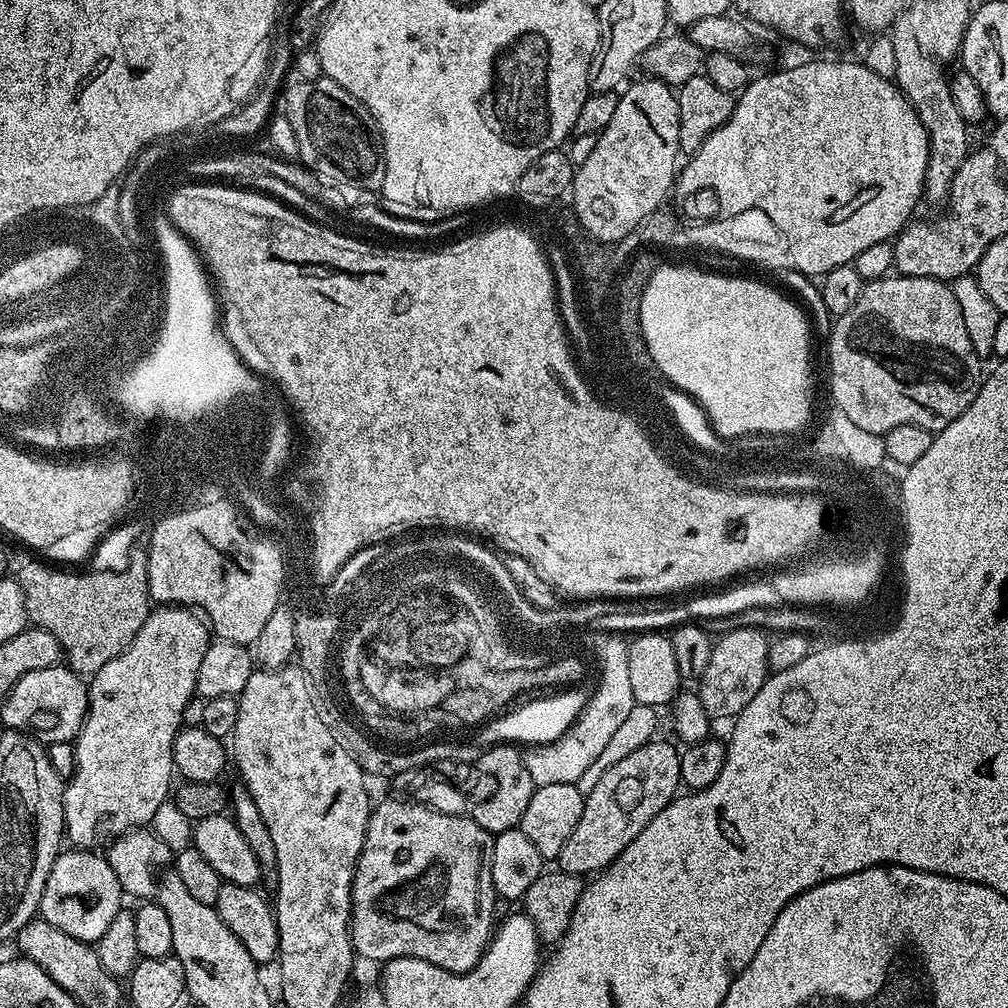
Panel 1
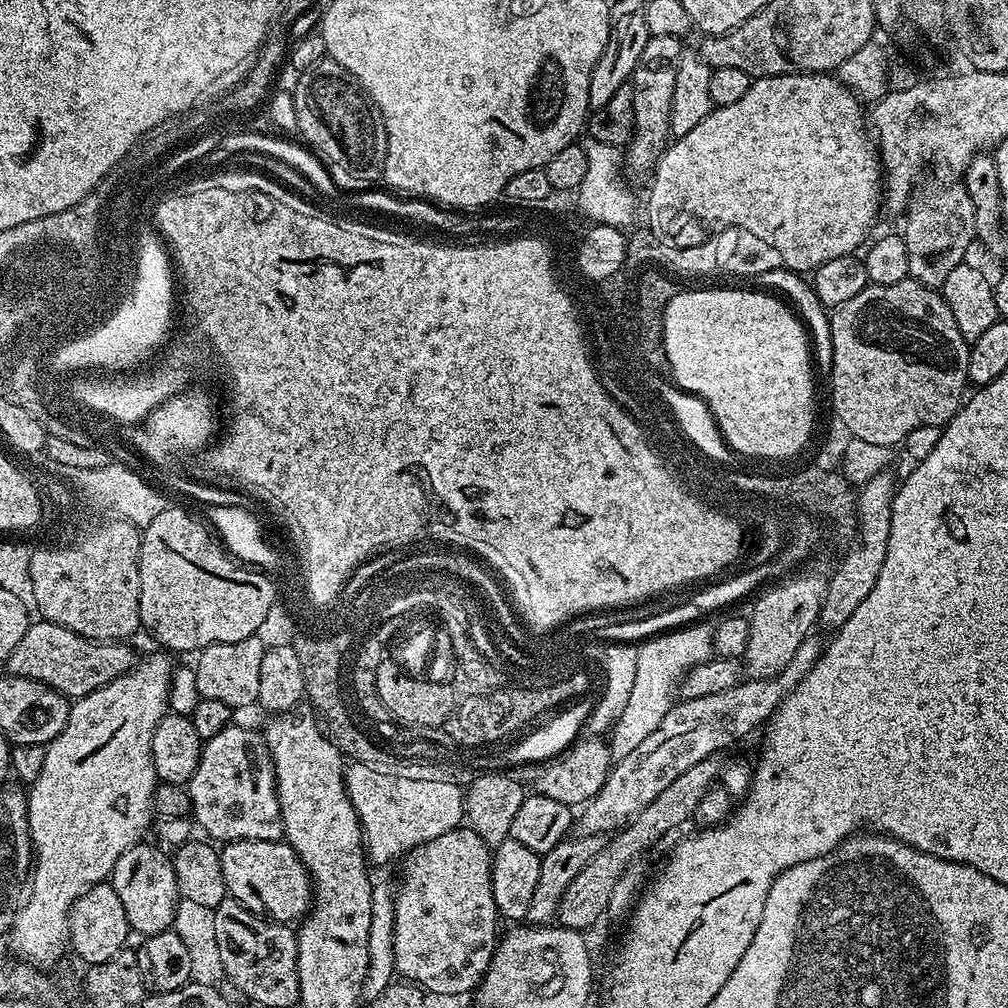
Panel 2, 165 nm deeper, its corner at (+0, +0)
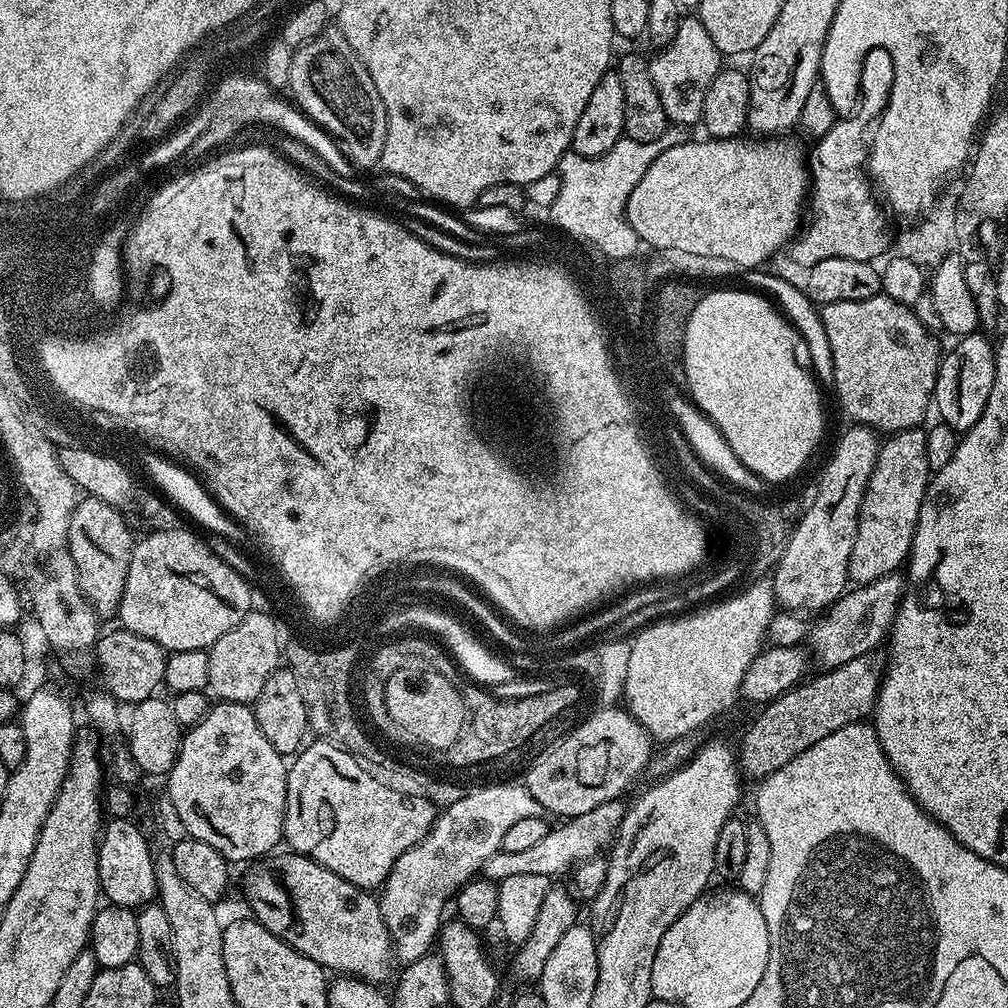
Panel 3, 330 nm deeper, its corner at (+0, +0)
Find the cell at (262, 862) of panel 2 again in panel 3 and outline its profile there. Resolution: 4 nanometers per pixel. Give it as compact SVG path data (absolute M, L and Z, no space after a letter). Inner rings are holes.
M273 855L269 860L261 858L247 865L244 892L252 907L251 915L266 925L275 936L281 936L287 944L294 946L294 950L306 954L306 958L314 958L314 962L318 962L326 970L332 971L333 968L336 974L362 977L368 983L383 985L383 980L392 972L394 953L386 922L382 922L379 899L371 891L346 882L346 878L334 874L311 856L287 855Z

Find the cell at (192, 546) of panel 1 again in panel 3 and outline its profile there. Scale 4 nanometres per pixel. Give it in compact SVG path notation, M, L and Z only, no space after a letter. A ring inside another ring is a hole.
M165 526L147 534L132 545L130 570L118 613L123 631L158 642L168 654L207 650L253 611L249 581L194 533Z

